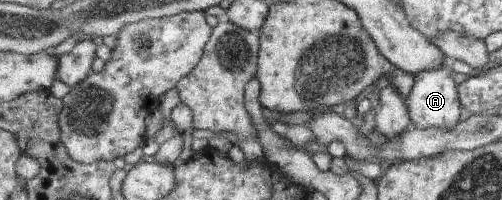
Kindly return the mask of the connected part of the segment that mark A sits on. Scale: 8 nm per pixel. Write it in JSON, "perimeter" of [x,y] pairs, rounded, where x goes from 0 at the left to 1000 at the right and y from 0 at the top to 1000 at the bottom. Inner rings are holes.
{"perimeter":[[[902,285],[869,350],[857,360],[835,360],[825,375],[827,410],[815,475],[815,520],[811,520],[813,580],[819,625],[847,650],[851,640],[875,640],[896,650],[910,625],[918,595],[918,510],[910,465],[912,420],[898,385],[896,320]]]}

